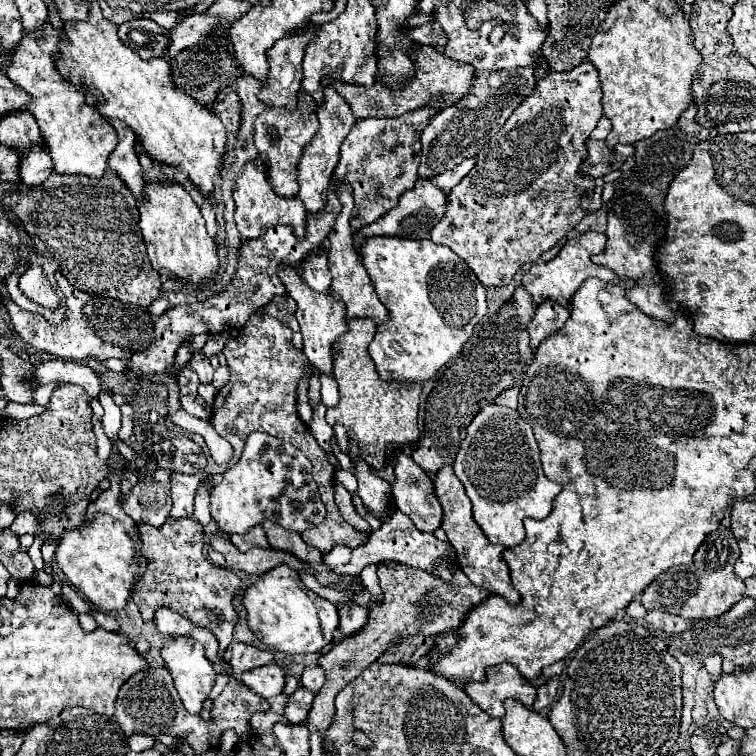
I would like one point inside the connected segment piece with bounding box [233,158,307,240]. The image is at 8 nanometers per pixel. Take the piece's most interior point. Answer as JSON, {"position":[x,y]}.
{"position":[258,208]}

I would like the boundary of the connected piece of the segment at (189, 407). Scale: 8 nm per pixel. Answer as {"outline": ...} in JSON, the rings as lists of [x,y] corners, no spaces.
{"outline":[[[185,368],[179,376],[177,376],[177,386],[179,386],[179,394],[181,394],[181,408],[197,418],[207,420],[207,412],[205,408],[197,402],[197,386],[199,380],[195,378],[195,372],[191,372],[189,368]]]}

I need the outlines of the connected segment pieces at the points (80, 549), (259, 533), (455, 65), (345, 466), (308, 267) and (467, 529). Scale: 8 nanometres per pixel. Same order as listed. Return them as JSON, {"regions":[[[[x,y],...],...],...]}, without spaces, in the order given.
{"regions":[[[[103,386],[103,392],[97,398],[105,410],[103,416],[103,430],[107,438],[113,442],[113,452],[107,462],[109,466],[109,488],[101,492],[101,496],[89,504],[87,508],[87,524],[81,530],[65,532],[57,550],[55,560],[57,566],[63,570],[71,586],[75,586],[93,606],[97,606],[103,612],[119,610],[127,604],[131,596],[131,588],[139,576],[147,570],[147,564],[141,556],[141,544],[139,544],[139,530],[137,524],[123,512],[121,508],[121,476],[127,470],[125,456],[117,450],[117,432],[121,428],[121,410],[113,402],[113,394],[107,386]]],[[[261,526],[251,528],[251,532],[247,532],[243,538],[245,538],[251,546],[261,546],[261,548],[267,548],[267,546],[269,546],[269,544],[267,544],[267,538],[265,538],[265,532],[263,532]]],[[[419,46],[411,58],[415,60],[415,78],[413,80],[407,80],[405,86],[401,90],[389,90],[385,88],[381,82],[379,84],[373,84],[371,88],[363,88],[363,86],[351,86],[351,84],[343,84],[343,82],[337,82],[337,79],[324,78],[321,81],[323,87],[332,86],[349,102],[353,114],[357,120],[363,120],[363,118],[395,118],[395,116],[401,116],[405,112],[411,112],[419,106],[425,106],[431,102],[431,98],[439,92],[447,92],[449,94],[449,104],[455,104],[471,86],[473,82],[473,76],[475,76],[475,68],[471,68],[471,64],[463,64],[459,60],[451,60],[449,56],[443,56],[439,54],[433,46]]],[[[333,436],[333,440],[331,441],[331,443],[333,444],[333,454],[336,455],[336,458],[340,463],[340,468],[354,474],[355,470],[352,465],[351,459],[348,455],[345,455],[341,452],[340,448],[337,445],[335,436]]],[[[311,256],[303,260],[303,278],[307,286],[315,292],[329,292],[331,290],[331,272],[327,268],[327,256]]],[[[443,466],[435,478],[435,494],[443,506],[443,522],[441,522],[441,530],[445,532],[447,540],[451,542],[451,546],[457,550],[457,560],[461,564],[461,570],[465,572],[465,576],[479,588],[487,588],[489,594],[497,594],[503,596],[507,602],[511,602],[513,606],[517,606],[521,602],[521,596],[517,594],[517,590],[511,584],[509,578],[509,568],[503,560],[503,546],[501,544],[491,544],[485,534],[481,532],[481,528],[477,526],[477,522],[473,520],[473,504],[469,500],[469,496],[465,494],[463,484],[457,480],[457,476],[453,474],[451,466]]]]}

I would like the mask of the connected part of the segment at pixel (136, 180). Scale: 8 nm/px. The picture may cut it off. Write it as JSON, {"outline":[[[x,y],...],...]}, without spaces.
{"outline":[[[109,120],[109,122],[113,124],[113,128],[117,130],[117,136],[119,136],[119,144],[113,150],[113,154],[109,156],[109,168],[125,182],[125,186],[131,190],[131,194],[141,204],[145,200],[143,198],[145,180],[143,180],[139,158],[135,154],[135,136],[121,120]]]}

